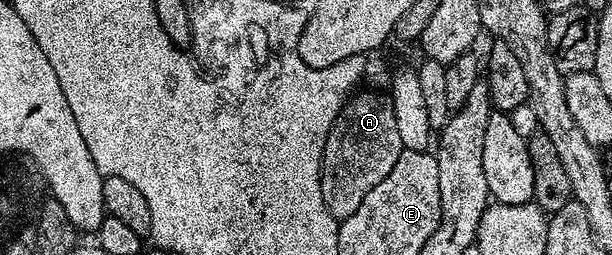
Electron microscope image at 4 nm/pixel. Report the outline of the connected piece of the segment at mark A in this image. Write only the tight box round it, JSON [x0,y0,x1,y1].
[320,93,403,220]

